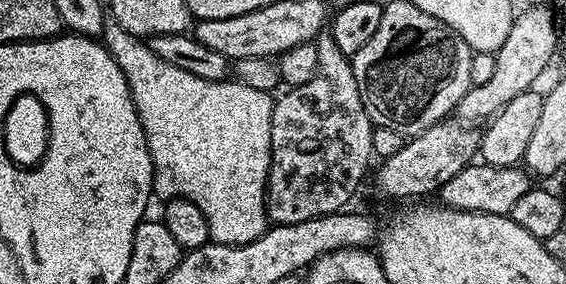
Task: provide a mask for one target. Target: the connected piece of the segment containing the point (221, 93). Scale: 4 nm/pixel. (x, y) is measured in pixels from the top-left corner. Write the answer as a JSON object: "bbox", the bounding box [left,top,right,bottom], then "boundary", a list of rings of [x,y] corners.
{"bbox":[102,21,273,245],"boundary":[[[114,21],[104,24],[102,42],[118,61],[118,69],[130,85],[132,100],[146,133],[146,145],[152,158],[152,194],[160,201],[188,199],[206,217],[208,238],[213,243],[242,245],[262,237],[270,226],[268,217],[268,170],[272,160],[270,131],[272,129],[273,96],[262,89],[250,89],[235,81],[206,81],[162,61],[149,49],[143,38],[126,33]]]}

